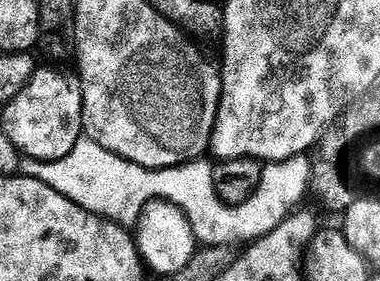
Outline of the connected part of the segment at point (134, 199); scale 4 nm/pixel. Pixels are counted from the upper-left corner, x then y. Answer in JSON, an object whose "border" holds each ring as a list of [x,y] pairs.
{"border":[[[90,136],[78,140],[76,146],[64,158],[58,160],[36,160],[25,157],[19,171],[26,176],[36,177],[58,193],[64,194],[82,209],[88,210],[106,220],[115,221],[125,228],[137,225],[142,216],[138,206],[142,200],[150,199],[150,192],[134,190],[130,184],[126,188],[126,164],[128,160],[112,154],[107,145],[102,145]]]}

